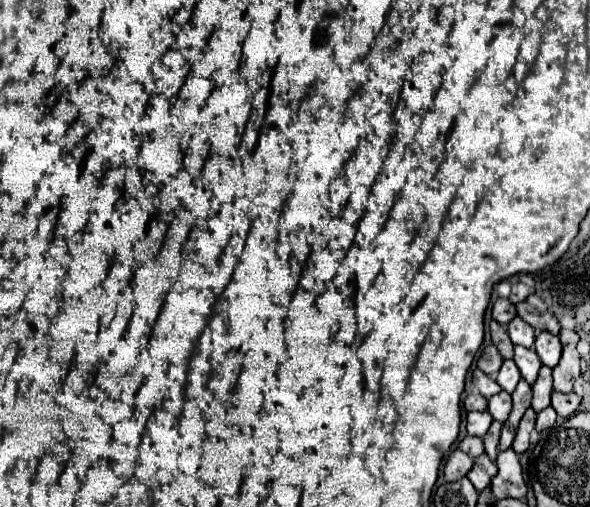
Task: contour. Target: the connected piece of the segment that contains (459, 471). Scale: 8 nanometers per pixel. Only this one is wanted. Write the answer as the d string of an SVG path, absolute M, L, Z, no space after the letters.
M454 450L444 468L446 482L456 482L464 478L472 470L472 466L474 466L474 460L470 456L466 456L462 450Z

